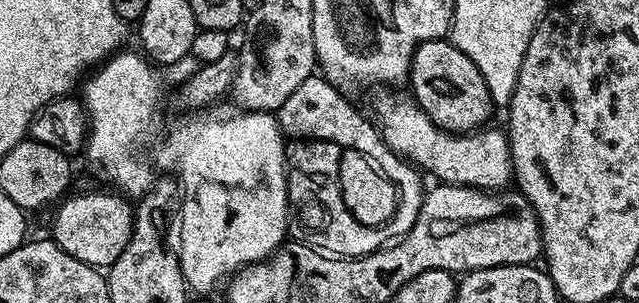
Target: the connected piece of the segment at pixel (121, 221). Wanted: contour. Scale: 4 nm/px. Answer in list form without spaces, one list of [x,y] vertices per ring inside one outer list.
[[[114,191],[111,192],[83,192],[80,196],[68,195],[54,209],[55,221],[52,222],[49,232],[50,239],[54,240],[57,246],[61,246],[65,254],[73,254],[77,262],[85,262],[100,270],[106,270],[113,262],[117,262],[121,250],[125,250],[133,234],[135,225],[132,201]]]

